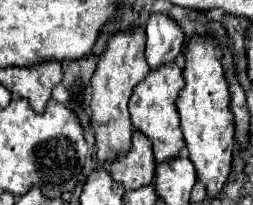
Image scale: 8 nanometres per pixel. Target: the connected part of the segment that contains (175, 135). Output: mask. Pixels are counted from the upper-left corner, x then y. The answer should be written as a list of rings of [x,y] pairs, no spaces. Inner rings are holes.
[[[164,64],[162,68],[148,72],[148,76],[134,88],[130,104],[128,104],[132,126],[134,126],[134,130],[142,132],[152,142],[154,158],[158,164],[180,156],[180,150],[184,148],[184,138],[180,132],[178,110],[176,110],[176,100],[178,100],[182,88],[184,88],[182,70],[176,64]]]

